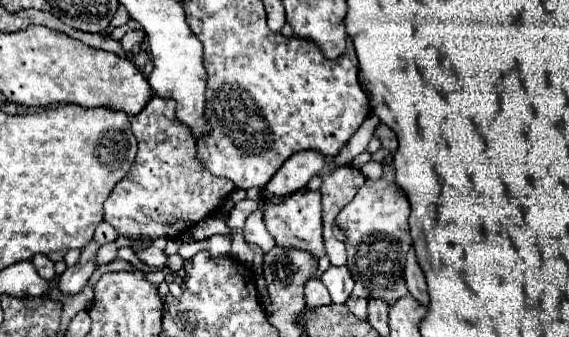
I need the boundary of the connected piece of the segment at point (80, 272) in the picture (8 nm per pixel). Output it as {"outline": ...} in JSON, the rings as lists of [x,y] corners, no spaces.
{"outline":[[[91,240],[87,246],[81,248],[79,262],[73,268],[67,268],[59,276],[59,290],[63,294],[77,294],[77,292],[81,292],[81,288],[87,284],[87,280],[95,272],[97,250],[99,250],[99,244],[95,240]]]}

